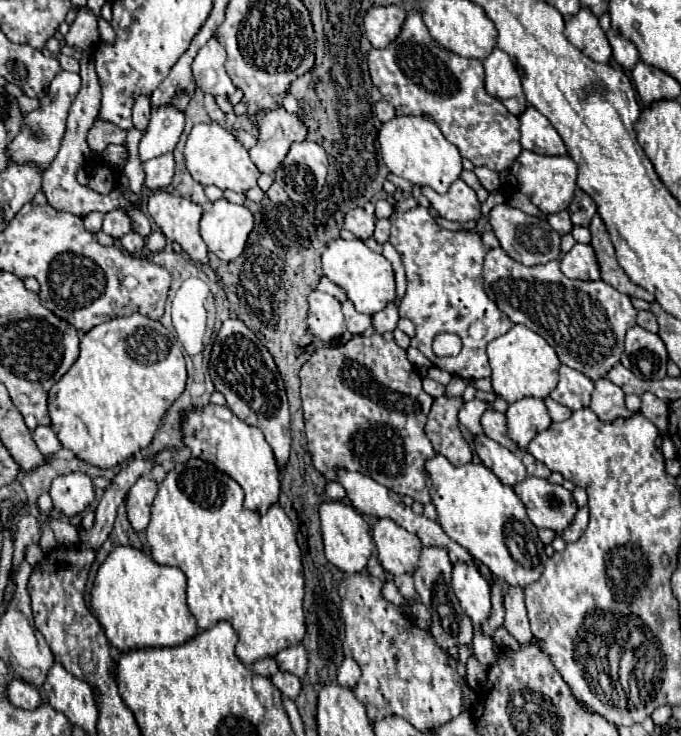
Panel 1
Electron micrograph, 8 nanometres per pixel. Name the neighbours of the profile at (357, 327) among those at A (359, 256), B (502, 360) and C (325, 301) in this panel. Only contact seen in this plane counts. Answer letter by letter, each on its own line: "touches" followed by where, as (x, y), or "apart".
A: touches (356, 308)
B: apart
C: touches (343, 316)

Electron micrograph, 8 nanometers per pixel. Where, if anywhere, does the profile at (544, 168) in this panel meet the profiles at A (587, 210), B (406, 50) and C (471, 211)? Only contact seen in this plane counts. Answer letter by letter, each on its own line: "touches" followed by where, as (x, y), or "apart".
A: touches (573, 198)
B: touches (515, 158)
C: apart

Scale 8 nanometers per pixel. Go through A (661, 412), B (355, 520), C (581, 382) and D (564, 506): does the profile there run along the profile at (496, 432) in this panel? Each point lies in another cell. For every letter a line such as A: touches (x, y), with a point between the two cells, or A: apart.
A: apart
B: apart
C: apart
D: apart

